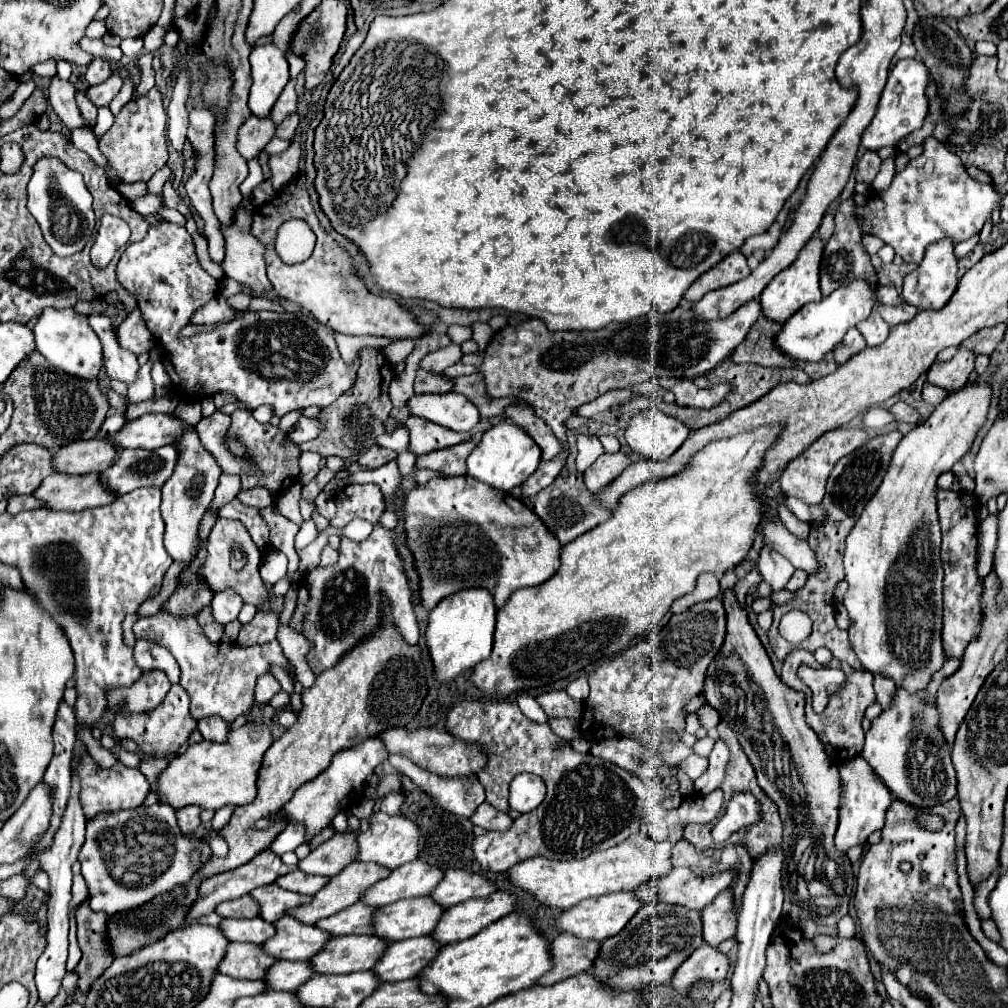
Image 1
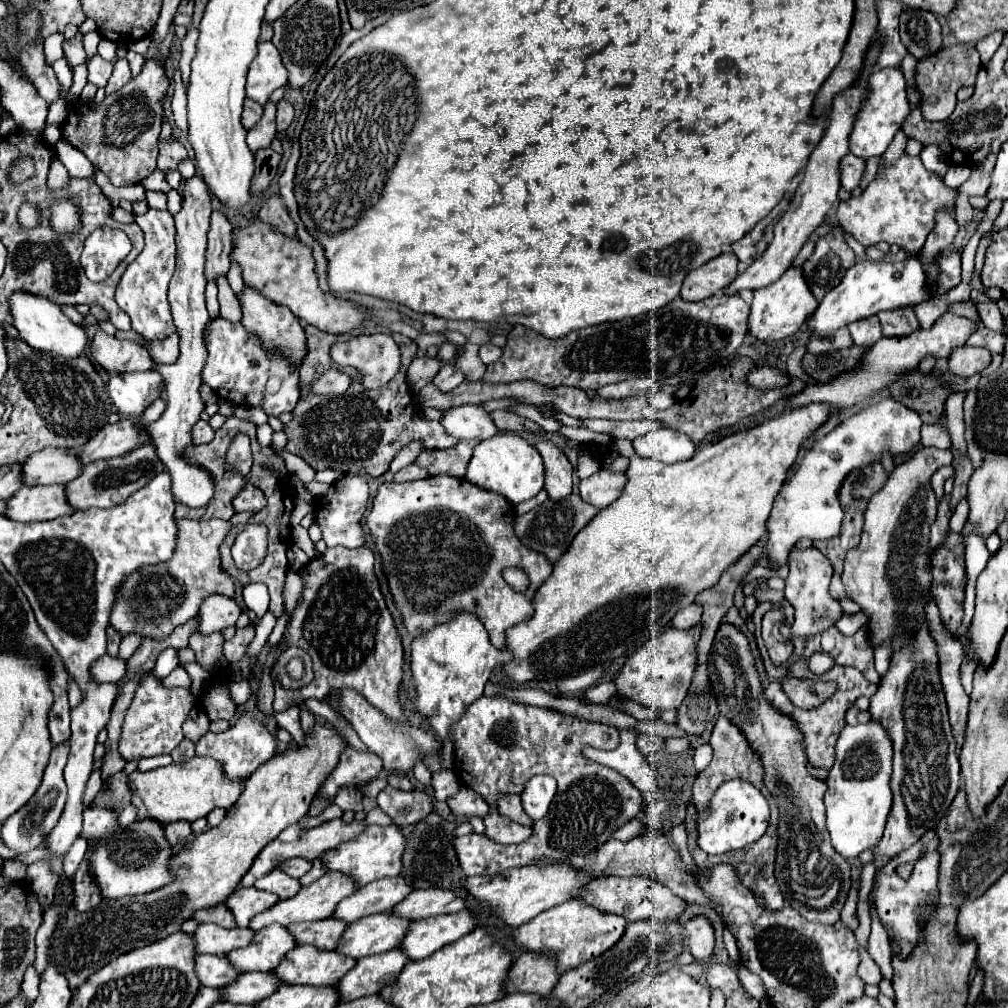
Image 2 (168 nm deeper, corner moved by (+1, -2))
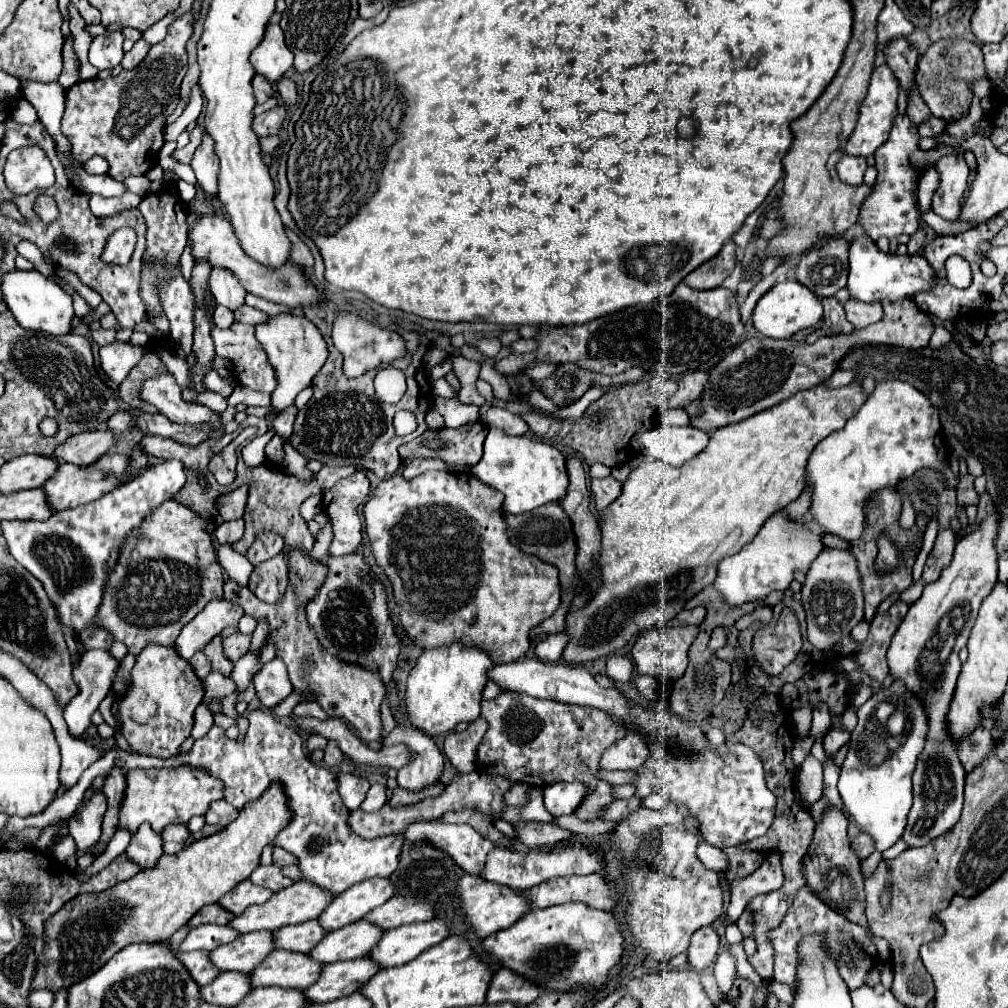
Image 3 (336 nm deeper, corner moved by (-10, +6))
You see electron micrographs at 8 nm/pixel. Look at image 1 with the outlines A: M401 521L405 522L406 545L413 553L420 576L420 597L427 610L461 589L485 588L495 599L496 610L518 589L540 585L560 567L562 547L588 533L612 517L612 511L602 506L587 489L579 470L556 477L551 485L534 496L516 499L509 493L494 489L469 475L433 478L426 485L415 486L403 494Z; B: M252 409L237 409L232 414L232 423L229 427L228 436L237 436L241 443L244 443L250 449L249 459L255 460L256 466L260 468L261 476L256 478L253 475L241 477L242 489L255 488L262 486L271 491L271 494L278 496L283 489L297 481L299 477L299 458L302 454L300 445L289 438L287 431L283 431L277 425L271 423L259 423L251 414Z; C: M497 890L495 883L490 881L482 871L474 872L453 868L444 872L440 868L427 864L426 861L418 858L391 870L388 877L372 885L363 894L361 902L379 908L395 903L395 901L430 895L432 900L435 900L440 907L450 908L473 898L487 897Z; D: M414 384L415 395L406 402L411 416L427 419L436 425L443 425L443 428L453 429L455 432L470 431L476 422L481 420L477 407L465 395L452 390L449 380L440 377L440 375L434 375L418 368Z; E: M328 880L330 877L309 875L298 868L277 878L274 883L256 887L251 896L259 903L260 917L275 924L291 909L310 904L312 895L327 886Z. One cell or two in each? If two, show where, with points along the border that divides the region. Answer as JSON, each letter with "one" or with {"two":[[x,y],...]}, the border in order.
{"A":{"two":[[521,498],[542,522],[563,545]]},"B":"one","C":{"two":[[444,872],[438,883],[428,894]]},"D":{"two":[[452,390],[433,392],[415,394]]},"E":{"two":[[274,882],[288,890],[311,895]]}}

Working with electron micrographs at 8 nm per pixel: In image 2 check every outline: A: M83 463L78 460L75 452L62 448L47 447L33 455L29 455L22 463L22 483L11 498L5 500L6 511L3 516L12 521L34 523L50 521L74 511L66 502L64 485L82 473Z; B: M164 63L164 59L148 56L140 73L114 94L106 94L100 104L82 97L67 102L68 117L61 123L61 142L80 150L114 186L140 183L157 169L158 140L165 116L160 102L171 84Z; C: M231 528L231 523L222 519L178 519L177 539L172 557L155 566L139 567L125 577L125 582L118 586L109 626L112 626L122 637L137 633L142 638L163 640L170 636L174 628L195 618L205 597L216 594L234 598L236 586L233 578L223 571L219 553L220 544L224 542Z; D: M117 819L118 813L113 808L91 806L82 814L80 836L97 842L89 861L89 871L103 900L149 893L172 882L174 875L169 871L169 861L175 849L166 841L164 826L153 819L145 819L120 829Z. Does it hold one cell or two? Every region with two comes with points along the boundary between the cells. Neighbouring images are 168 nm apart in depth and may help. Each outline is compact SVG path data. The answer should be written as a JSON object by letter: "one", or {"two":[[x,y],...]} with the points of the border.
{"A":{"two":[[23,485],[56,483],[63,486]]},"B":"one","C":"one","D":"one"}

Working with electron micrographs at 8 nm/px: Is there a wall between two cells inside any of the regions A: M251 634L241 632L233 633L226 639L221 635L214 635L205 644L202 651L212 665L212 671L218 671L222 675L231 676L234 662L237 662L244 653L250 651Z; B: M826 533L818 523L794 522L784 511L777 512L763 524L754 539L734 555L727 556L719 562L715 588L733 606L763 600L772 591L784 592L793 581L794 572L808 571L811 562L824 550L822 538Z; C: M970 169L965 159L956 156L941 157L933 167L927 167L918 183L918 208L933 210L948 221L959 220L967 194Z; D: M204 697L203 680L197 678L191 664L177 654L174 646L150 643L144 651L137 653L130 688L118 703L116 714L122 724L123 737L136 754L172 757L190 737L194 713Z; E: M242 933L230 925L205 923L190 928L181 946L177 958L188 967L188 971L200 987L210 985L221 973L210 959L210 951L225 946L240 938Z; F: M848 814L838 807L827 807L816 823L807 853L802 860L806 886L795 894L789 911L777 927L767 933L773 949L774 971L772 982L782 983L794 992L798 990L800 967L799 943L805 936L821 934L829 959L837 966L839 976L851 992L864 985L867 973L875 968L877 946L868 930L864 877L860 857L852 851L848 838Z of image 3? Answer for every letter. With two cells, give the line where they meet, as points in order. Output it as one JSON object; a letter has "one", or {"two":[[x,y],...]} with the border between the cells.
{"A":{"two":[[224,638],[222,640],[223,652],[233,662]]},"B":"one","C":{"two":[[934,165],[939,176],[939,183],[932,195],[932,209]]},"D":"one","E":{"two":[[178,951],[203,949],[209,952]]},"F":{"two":[[806,885],[830,908],[867,928]]}}

